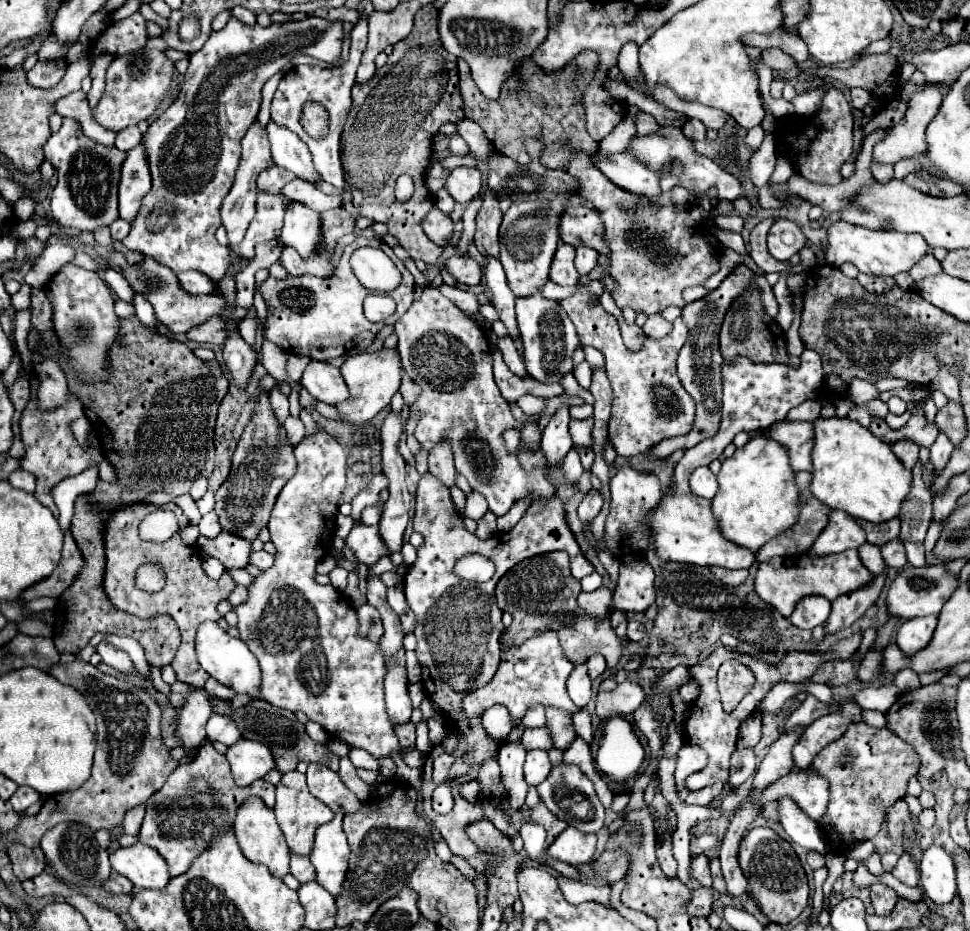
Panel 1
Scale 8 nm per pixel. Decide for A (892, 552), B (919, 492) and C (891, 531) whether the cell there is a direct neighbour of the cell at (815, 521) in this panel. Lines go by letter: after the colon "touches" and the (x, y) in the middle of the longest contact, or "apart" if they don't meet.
A: apart
B: apart
C: apart

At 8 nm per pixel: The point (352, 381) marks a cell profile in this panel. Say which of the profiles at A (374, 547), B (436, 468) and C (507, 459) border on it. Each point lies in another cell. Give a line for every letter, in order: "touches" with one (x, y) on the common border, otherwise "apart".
A: apart
B: apart
C: touches (400, 357)

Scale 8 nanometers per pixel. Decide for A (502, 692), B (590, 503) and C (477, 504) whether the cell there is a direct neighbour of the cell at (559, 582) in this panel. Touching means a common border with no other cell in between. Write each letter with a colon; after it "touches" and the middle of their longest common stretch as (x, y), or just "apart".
A: touches (540, 634)
B: apart
C: apart

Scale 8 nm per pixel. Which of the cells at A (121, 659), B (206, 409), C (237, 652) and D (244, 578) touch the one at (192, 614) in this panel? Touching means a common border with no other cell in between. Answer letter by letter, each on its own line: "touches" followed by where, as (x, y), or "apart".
A: apart
B: touches (120, 608)
C: touches (195, 649)
D: touches (232, 578)

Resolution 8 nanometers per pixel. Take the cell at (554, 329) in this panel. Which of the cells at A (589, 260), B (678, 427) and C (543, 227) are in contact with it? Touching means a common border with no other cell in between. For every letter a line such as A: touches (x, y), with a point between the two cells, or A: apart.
A: apart
B: touches (571, 322)
C: touches (529, 295)

